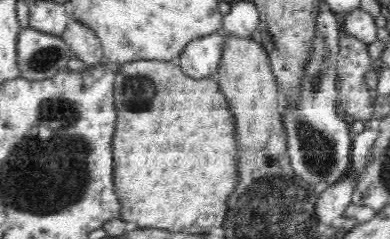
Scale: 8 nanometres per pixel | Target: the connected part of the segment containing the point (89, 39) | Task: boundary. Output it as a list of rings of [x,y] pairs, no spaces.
[[[70,21],[62,36],[70,47],[72,55],[82,60],[86,66],[100,64],[103,57],[103,47],[96,34],[84,24]]]

